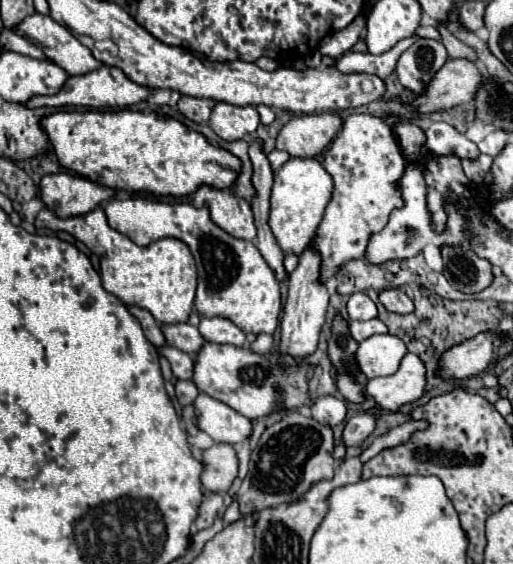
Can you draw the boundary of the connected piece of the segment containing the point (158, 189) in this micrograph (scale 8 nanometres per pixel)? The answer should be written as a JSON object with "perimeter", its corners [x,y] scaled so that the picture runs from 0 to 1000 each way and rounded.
{"perimeter":[[[107,199],[84,209],[84,227],[127,298],[232,340],[349,351],[376,344],[392,326],[446,337],[470,298],[470,284],[446,266],[415,259],[396,238],[306,199]]]}

